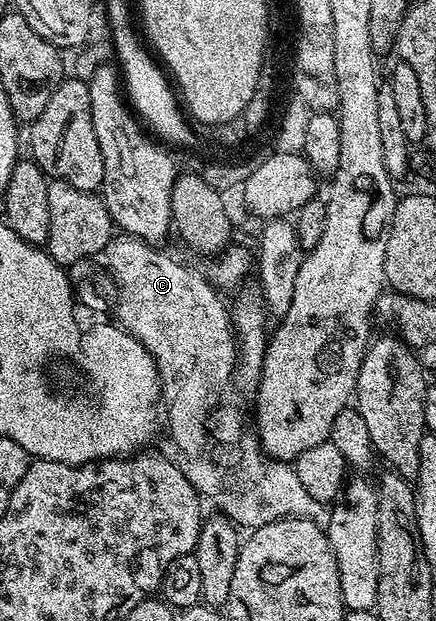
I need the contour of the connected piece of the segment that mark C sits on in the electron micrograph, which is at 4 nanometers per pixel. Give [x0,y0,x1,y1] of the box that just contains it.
[105,233,331,529]

